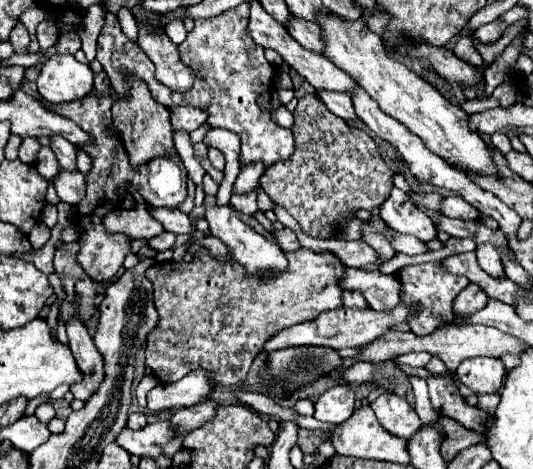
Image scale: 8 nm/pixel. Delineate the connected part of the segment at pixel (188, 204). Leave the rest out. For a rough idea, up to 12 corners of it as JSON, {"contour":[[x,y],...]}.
{"contour":[[187,181],[187,197],[177,206],[189,214],[194,208],[196,185]]}

